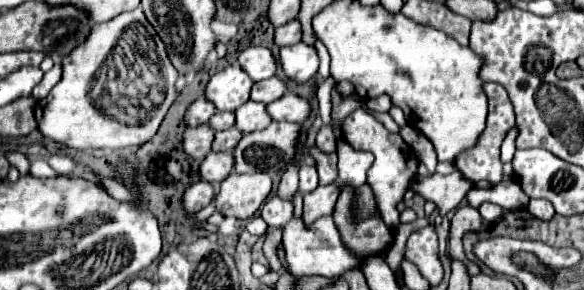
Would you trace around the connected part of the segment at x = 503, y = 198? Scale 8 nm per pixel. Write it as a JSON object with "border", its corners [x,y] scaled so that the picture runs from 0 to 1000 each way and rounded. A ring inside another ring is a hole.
{"border":[[[870,610],[839,648],[808,648],[801,697],[812,717],[818,717],[822,697],[842,697],[863,724],[897,724],[904,717],[904,690],[908,683],[894,662],[889,628]]]}

